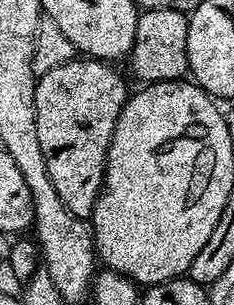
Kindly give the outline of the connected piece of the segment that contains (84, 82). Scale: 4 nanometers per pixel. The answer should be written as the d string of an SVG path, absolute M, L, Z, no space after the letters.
M75 56L52 71L37 78L35 84L35 111L37 112L37 140L41 140L41 152L45 152L45 168L57 196L73 216L90 219L95 202L103 190L103 173L107 170L107 153L117 128L117 120L129 97L127 82L114 70L114 65L98 58Z

